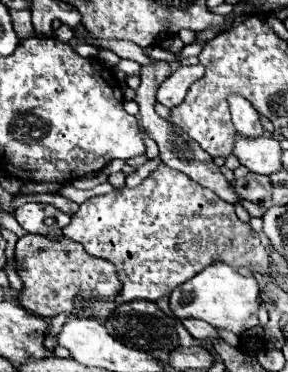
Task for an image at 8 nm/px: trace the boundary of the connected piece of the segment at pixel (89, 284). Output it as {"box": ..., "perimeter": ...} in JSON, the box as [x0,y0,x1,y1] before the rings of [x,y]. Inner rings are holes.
{"box":[16,235,122,319],"perimeter":[[[26,235],[16,243],[16,261],[22,267],[18,275],[24,281],[20,305],[34,315],[46,319],[58,313],[80,315],[90,309],[96,319],[106,319],[110,311],[114,311],[114,303],[108,299],[120,293],[122,285],[118,275],[110,261],[88,255],[80,243],[74,243],[68,237],[50,241],[42,235]]]}

